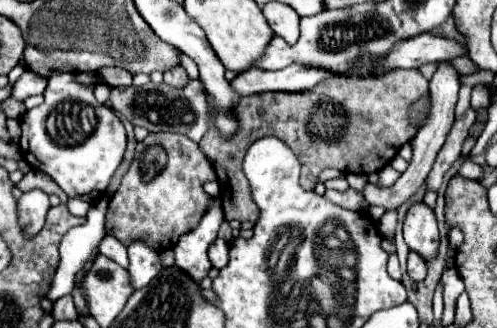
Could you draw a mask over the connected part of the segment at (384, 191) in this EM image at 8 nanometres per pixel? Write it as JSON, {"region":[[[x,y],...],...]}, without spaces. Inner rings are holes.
{"region":[[[440,62],[436,74],[430,80],[430,108],[428,108],[426,122],[424,122],[424,126],[420,126],[418,134],[412,140],[410,166],[406,168],[406,172],[398,178],[398,182],[392,188],[380,188],[380,186],[374,186],[374,184],[366,184],[364,198],[370,206],[382,206],[384,210],[398,210],[424,184],[428,172],[432,170],[436,154],[438,154],[440,146],[446,140],[446,134],[450,132],[450,128],[454,124],[454,106],[456,106],[456,100],[458,100],[458,88],[460,88],[460,80],[458,80],[458,74],[452,68],[452,64],[450,62]]]}

